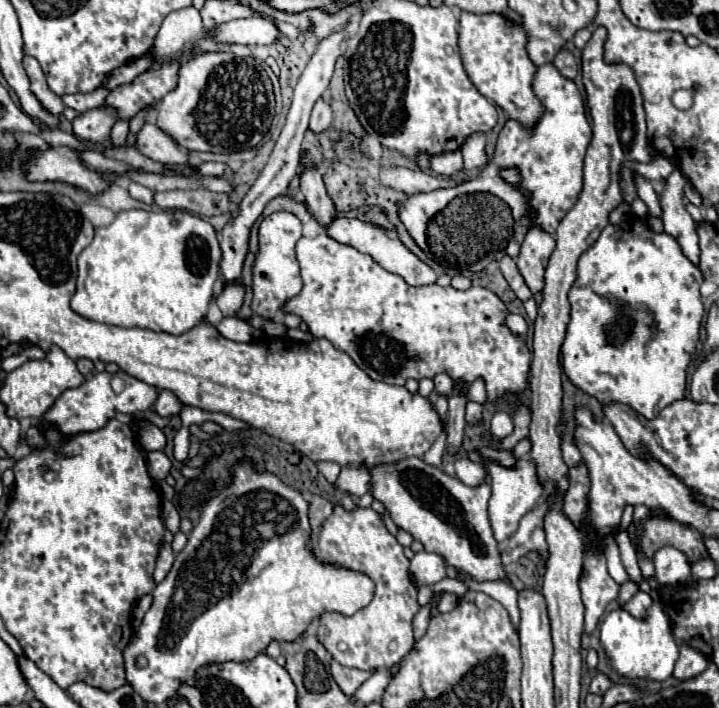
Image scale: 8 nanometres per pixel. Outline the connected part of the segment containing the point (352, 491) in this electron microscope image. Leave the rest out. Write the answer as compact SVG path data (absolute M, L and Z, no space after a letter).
M342 467L336 489L340 493L348 493L352 497L362 497L366 491L370 491L370 473L366 467Z

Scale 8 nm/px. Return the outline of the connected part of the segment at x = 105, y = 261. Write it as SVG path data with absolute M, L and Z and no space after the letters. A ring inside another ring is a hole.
M120 211L108 227L96 229L92 243L80 253L78 289L70 305L76 313L92 321L182 335L204 321L208 305L214 299L214 283L220 277L220 259L222 251L214 227L188 211Z

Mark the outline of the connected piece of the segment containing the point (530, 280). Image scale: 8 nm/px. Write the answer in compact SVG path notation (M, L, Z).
M538 227L530 229L522 243L520 255L516 257L516 265L524 281L532 289L532 293L540 293L544 289L544 271L554 251L554 245L556 243L552 235L548 235L546 231L540 231Z

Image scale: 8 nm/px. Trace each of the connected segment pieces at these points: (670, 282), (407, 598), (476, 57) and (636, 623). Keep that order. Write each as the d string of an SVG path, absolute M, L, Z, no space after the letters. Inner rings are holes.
M628 215L622 225L608 225L598 241L580 257L578 277L570 289L570 323L562 343L562 367L568 379L602 405L626 403L646 419L654 419L668 403L682 399L686 391L686 371L700 337L702 273L692 265L676 239L668 233L652 233L648 223ZM630 309L648 315L650 323L626 323Z
M336 503L332 515L324 521L320 529L318 555L318 561L322 563L332 563L368 575L376 587L372 601L364 609L356 611L352 617L346 617L342 613L322 617L318 639L322 641L326 651L338 663L364 671L396 665L412 649L412 617L420 609L416 601L416 585L412 583L408 569L410 563L402 553L402 545L396 541L394 535L388 533L380 515L374 509L346 511L342 505Z
M462 11L458 19L458 45L464 69L476 89L492 103L500 105L510 119L518 119L526 127L534 123L536 115L540 115L540 103L536 103L536 95L532 95L536 65L528 59L524 29L498 13L476 15Z
M654 603L644 619L634 619L624 609L608 613L600 627L600 641L606 649L612 669L630 679L642 677L642 679L664 681L672 675L678 659L678 645L672 637L668 613L662 603Z

